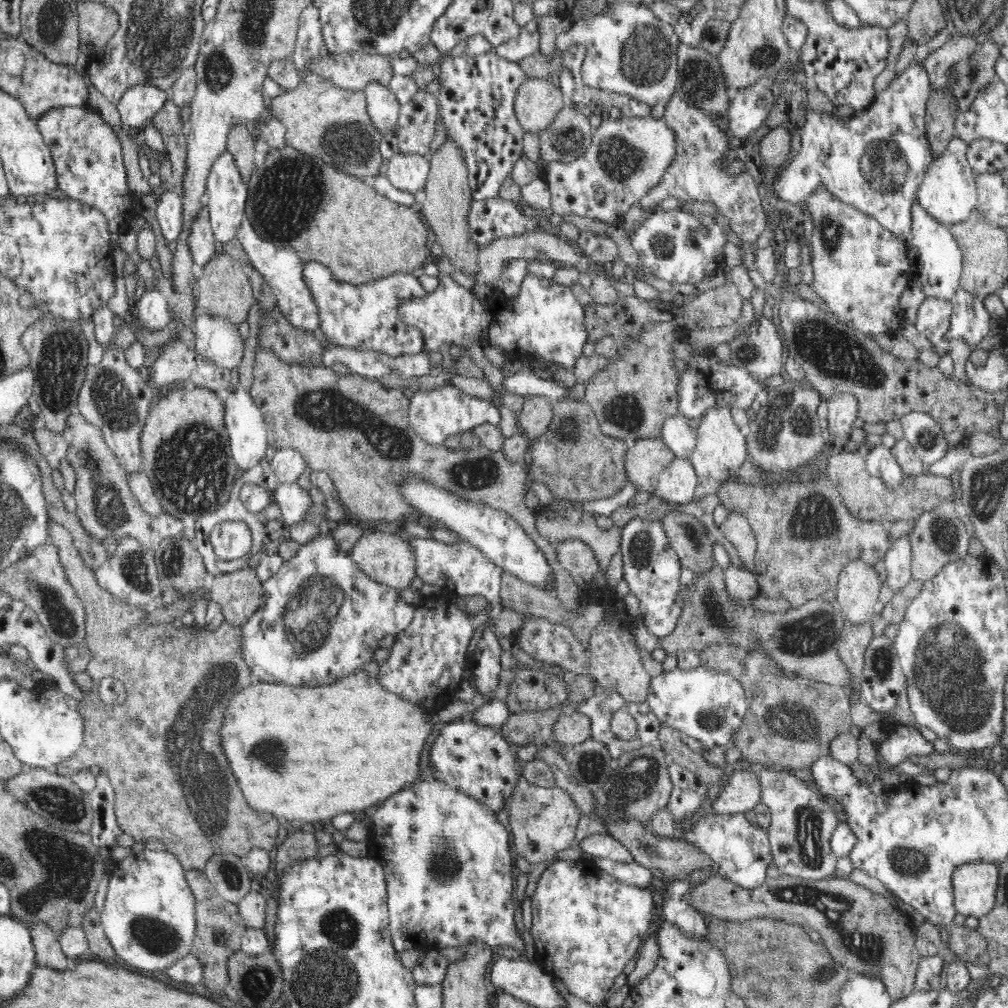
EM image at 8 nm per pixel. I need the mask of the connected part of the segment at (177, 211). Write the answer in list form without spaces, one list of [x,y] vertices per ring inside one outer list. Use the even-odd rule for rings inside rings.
[[[170,190],[157,200],[156,216],[168,248],[172,249],[182,232],[182,197],[178,190]]]

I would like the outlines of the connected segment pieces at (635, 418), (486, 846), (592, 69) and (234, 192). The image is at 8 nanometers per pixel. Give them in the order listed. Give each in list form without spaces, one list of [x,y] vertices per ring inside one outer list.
[[[650,320],[643,324],[638,336],[620,342],[621,349],[617,356],[610,360],[604,370],[596,372],[586,384],[584,403],[590,404],[593,408],[596,421],[606,435],[614,434],[614,438],[629,442],[638,439],[658,439],[663,423],[680,412],[678,386],[682,380],[682,374],[674,367],[676,357],[673,354],[673,344],[676,339],[684,339],[679,326],[674,328],[666,321]]]
[[[432,780],[432,782],[421,782],[414,784],[412,788],[409,786],[406,790],[394,793],[384,800],[375,812],[369,812],[366,816],[372,817],[372,838],[368,842],[370,844],[369,858],[376,860],[382,871],[384,871],[387,884],[387,906],[389,910],[389,923],[391,930],[391,942],[398,954],[401,954],[406,949],[416,948],[434,948],[439,946],[467,946],[470,944],[483,944],[492,946],[498,951],[504,947],[512,947],[523,954],[526,951],[526,946],[522,935],[518,932],[514,914],[516,910],[513,887],[514,886],[514,862],[512,854],[510,854],[511,834],[498,821],[496,814],[489,808],[485,807],[485,803],[481,803],[478,799],[464,794],[462,791],[456,790],[449,783]]]
[[[626,1],[610,3],[612,10],[602,16],[580,20],[556,39],[556,48],[565,51],[570,45],[586,47],[581,75],[588,86],[634,98],[654,106],[660,100],[668,101],[677,85],[678,35],[674,26],[654,18],[646,4]]]
[[[227,147],[227,150],[217,161],[213,162],[213,165],[210,166],[210,174],[207,178],[207,188],[209,190],[209,221],[211,222],[211,227],[213,230],[214,240],[218,244],[218,250],[220,251],[220,245],[234,240],[237,236],[238,229],[242,224],[244,216],[244,206],[247,199],[247,183],[243,174],[240,172],[238,165],[236,164],[236,159],[234,155],[230,153],[230,149]]]

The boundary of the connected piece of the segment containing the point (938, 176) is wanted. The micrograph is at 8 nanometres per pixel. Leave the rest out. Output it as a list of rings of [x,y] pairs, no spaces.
[[[955,136],[950,140],[949,145],[946,146],[945,153],[942,153],[938,159],[934,159],[934,162],[926,169],[924,178],[916,192],[916,203],[926,210],[926,213],[930,214],[932,218],[944,224],[949,232],[950,226],[970,218],[970,213],[974,212],[974,210],[980,212],[982,218],[990,226],[1002,228],[1005,232],[1007,226],[998,226],[998,224],[990,222],[986,218],[986,212],[978,210],[978,186],[976,186],[976,180],[978,180],[980,172],[976,172],[970,167],[966,157],[967,149],[968,142],[960,137]]]

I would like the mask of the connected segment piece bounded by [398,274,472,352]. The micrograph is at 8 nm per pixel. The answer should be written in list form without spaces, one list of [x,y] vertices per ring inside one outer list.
[[[439,274],[439,285],[434,292],[426,293],[420,300],[401,301],[398,317],[410,326],[418,327],[425,340],[425,349],[439,351],[444,345],[458,347],[458,310],[462,314],[462,324],[472,322],[472,296],[466,289],[446,274]]]

